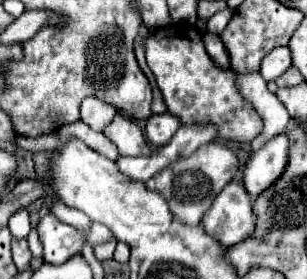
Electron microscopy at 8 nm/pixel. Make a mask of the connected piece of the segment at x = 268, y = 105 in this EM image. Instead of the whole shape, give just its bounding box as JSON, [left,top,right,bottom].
[236,72,290,150]

